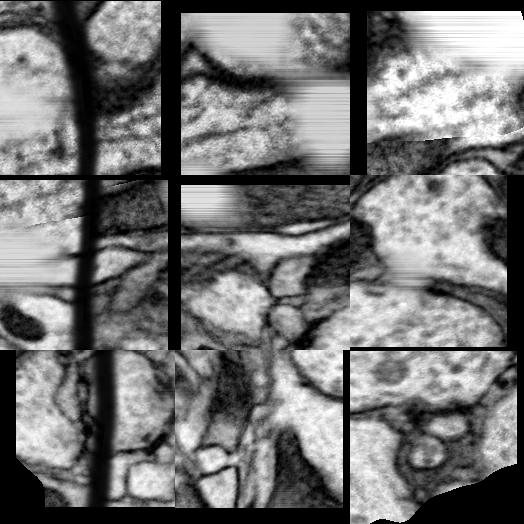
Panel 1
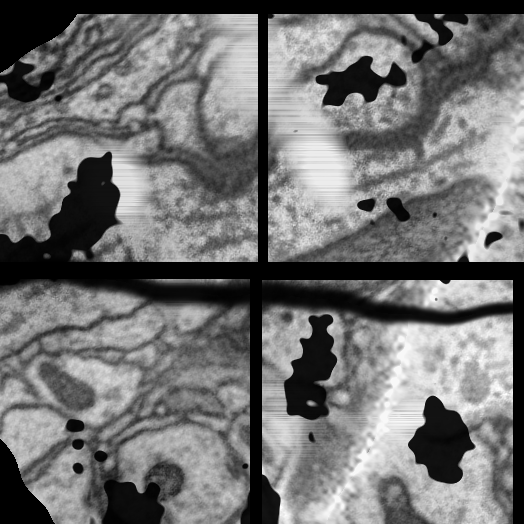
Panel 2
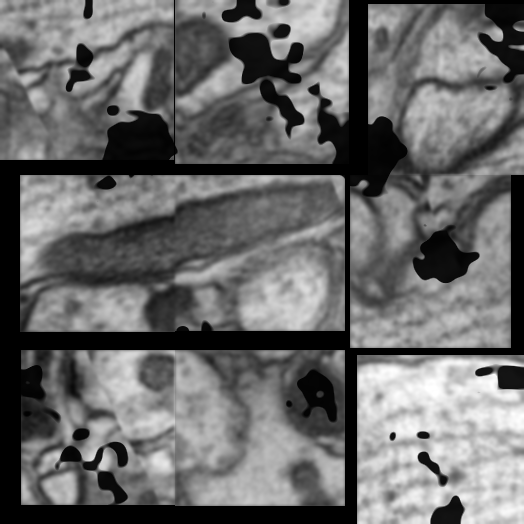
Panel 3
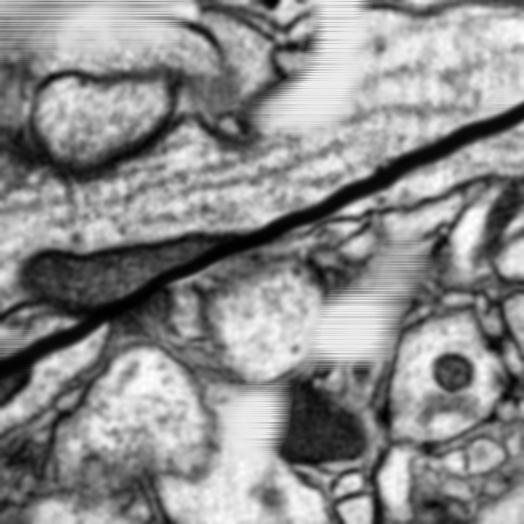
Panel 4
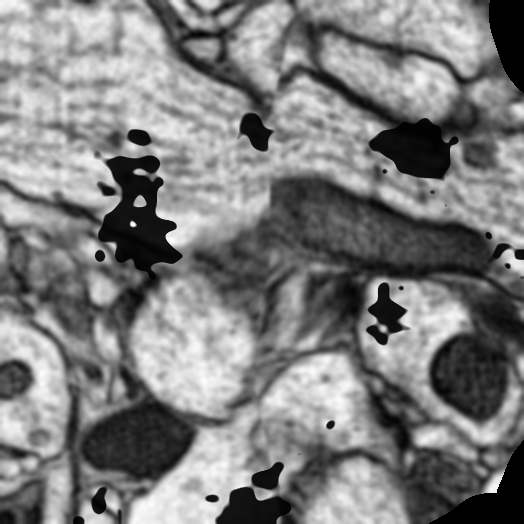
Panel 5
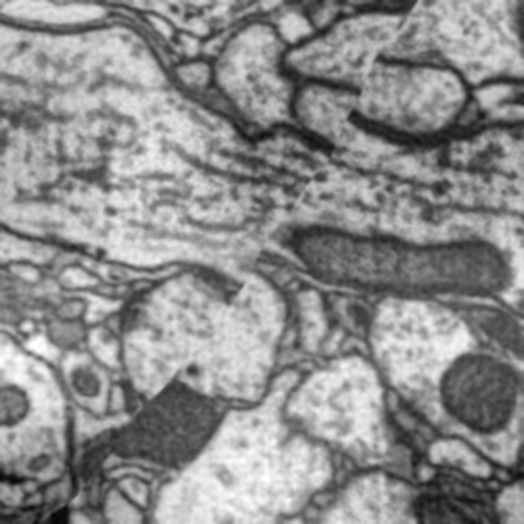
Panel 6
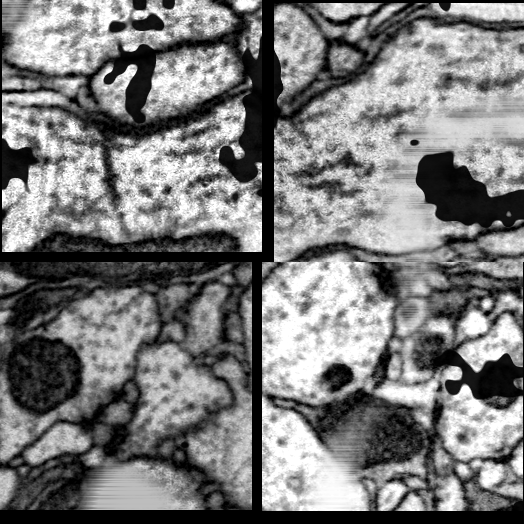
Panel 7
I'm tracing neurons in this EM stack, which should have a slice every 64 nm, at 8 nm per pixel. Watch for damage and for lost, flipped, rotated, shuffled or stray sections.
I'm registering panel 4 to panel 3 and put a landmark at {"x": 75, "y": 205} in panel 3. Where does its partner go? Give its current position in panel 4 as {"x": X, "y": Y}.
{"x": 54, "y": 218}

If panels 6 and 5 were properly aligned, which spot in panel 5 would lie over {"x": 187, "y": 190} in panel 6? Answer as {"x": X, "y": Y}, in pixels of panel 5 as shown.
{"x": 214, "y": 157}

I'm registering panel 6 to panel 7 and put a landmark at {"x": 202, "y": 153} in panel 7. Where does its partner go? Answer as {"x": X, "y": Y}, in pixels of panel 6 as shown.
{"x": 348, "y": 156}

